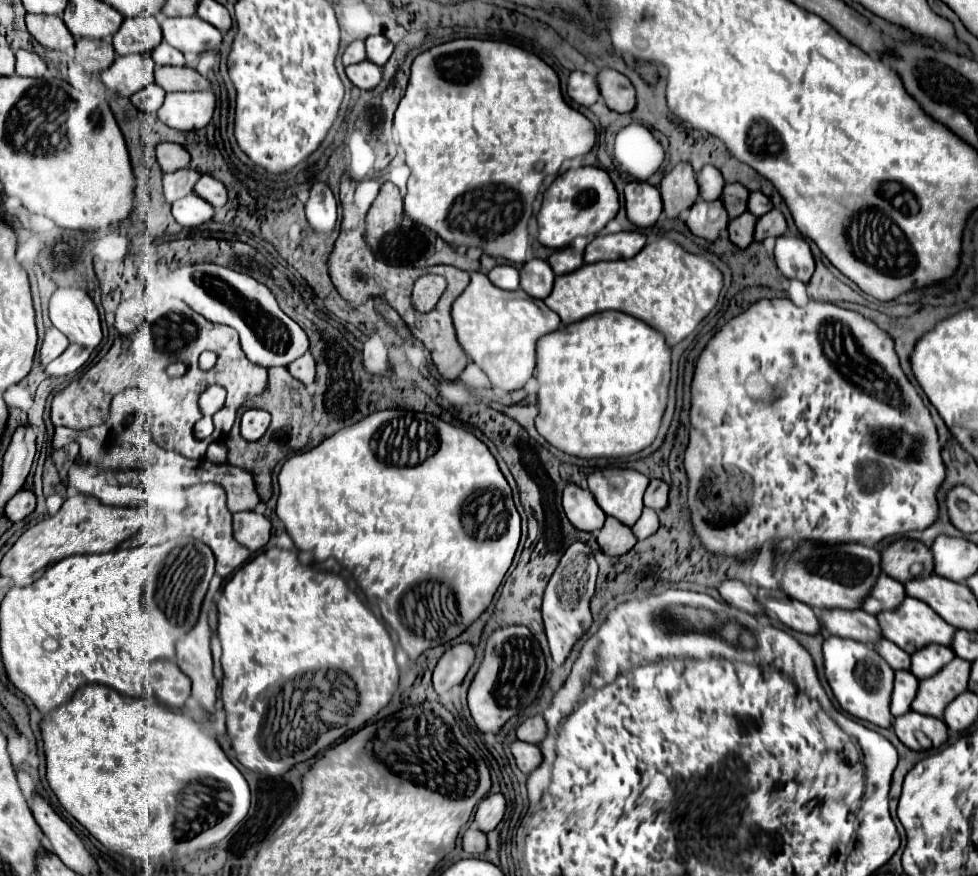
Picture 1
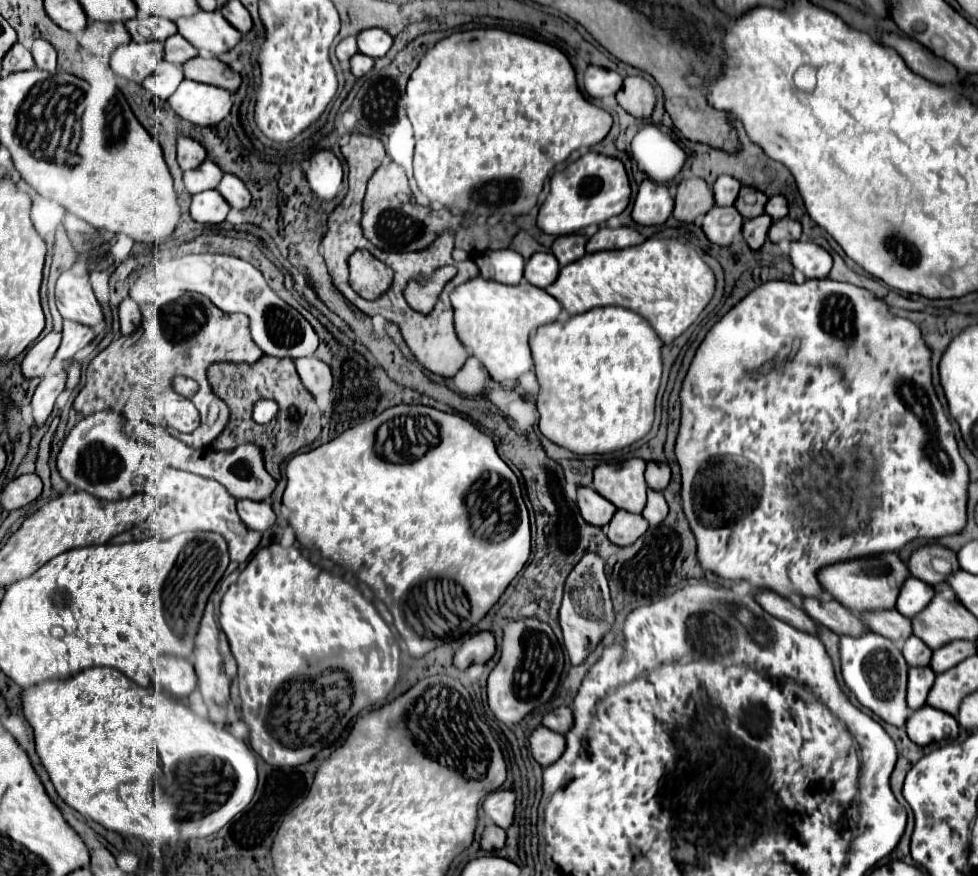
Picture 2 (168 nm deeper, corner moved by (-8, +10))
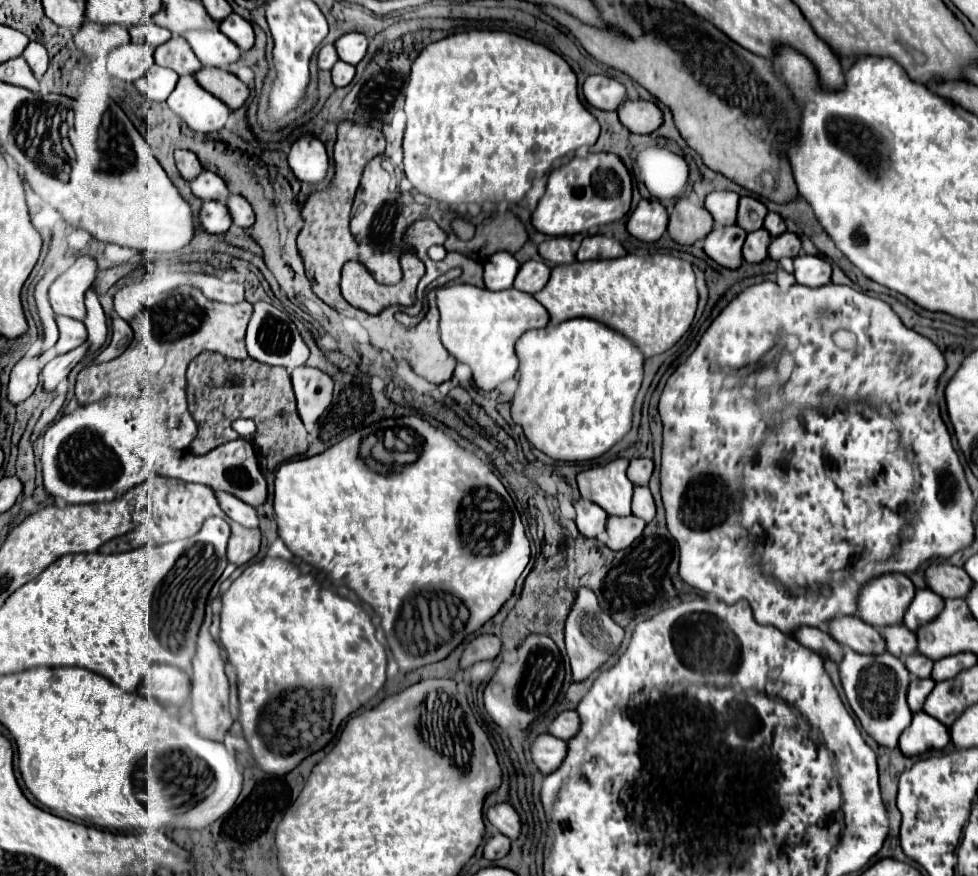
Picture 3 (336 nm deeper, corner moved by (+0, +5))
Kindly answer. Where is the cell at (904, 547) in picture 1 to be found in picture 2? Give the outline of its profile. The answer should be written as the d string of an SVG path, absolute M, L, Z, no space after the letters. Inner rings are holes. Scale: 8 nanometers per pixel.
M931 543L931 545L925 545L925 547L917 549L917 551L911 555L911 559L909 559L909 563L907 563L911 575L917 577L917 579L921 579L921 581L925 581L925 583L929 583L929 585L939 585L939 583L947 581L945 575L941 575L941 573L937 573L937 571L933 569L933 565L931 565L931 559L933 559L933 557L941 557L941 559L951 561L953 567L955 567L955 571L959 571L957 553L953 553L951 549L947 549L947 547L939 545L939 543Z

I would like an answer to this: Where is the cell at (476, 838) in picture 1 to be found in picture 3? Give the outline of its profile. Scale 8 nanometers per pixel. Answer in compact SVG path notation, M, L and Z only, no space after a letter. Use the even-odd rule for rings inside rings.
M497 832L497 834L493 834L493 836L487 840L487 844L485 844L485 848L483 848L483 856L485 856L487 860L499 860L499 858L507 856L509 844L511 844L511 840L509 840L507 836L501 836L501 834Z

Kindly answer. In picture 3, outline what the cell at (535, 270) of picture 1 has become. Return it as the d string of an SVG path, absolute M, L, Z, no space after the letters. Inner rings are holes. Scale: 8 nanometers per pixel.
M529 260L519 268L519 272L515 276L515 288L523 290L527 294L535 294L547 284L549 274L551 274L551 270L545 262Z

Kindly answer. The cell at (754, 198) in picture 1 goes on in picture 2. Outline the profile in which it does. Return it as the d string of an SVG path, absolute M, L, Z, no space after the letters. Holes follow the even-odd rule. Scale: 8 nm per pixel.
M773 197L773 199L769 199L769 203L765 205L765 213L767 213L773 221L779 221L779 219L787 217L789 209L787 209L785 199L781 199L781 197Z

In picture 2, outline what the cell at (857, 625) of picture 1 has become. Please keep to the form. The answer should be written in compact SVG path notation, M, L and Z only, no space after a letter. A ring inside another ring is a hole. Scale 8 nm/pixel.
M891 609L891 611L869 611L869 613L863 613L861 619L865 621L865 625L873 633L883 635L883 637L891 639L897 645L901 645L913 633L911 621L907 617L903 617L897 609Z

